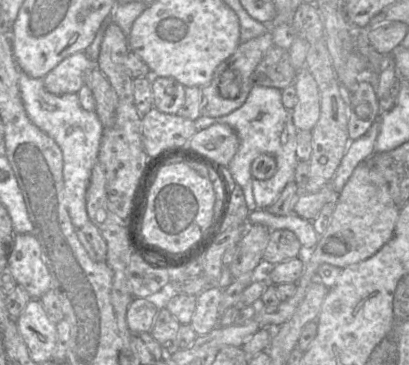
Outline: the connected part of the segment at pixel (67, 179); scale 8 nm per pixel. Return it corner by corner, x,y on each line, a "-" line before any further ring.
21,70
19,75
21,98
28,118
51,137
62,151
65,205
72,224
76,229
81,229
90,221
86,208
86,192
93,167
98,162
104,128
95,111
82,108
77,93
56,96
46,91
43,79
32,78

